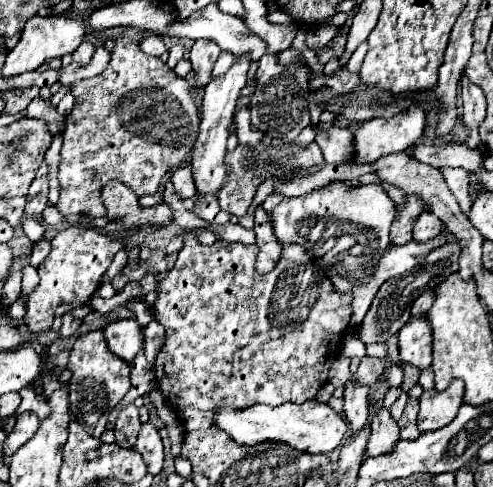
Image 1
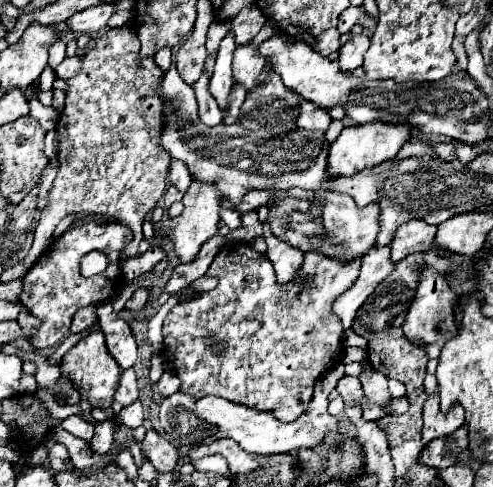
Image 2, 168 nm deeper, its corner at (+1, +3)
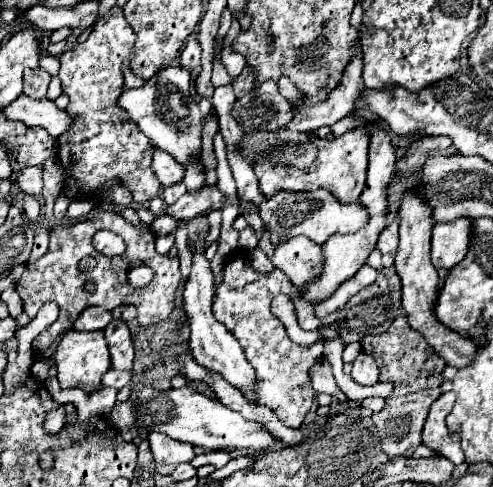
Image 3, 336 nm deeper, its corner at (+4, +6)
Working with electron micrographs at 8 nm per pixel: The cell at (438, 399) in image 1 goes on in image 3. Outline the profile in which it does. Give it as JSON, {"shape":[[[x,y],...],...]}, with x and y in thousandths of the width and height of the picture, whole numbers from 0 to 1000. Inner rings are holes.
{"shape":[[[897,807],[884,819],[884,828],[872,832],[872,844],[868,844],[868,856],[860,869],[856,910],[864,918],[872,918],[876,926],[888,926],[897,938],[913,943],[921,955],[933,955],[941,947],[933,906],[929,906],[929,897],[921,897],[913,889],[913,881],[905,877],[905,864],[901,864],[921,832],[921,819],[925,815],[917,807]]]}

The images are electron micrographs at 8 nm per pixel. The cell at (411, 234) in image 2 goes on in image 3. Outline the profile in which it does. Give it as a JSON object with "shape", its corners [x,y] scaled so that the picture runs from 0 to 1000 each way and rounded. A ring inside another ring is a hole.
{"shape":[[[799,446],[799,454],[771,478],[771,491],[767,491],[763,507],[775,520],[779,548],[799,544],[799,524],[803,524],[803,511],[807,511],[807,462],[811,462],[811,450]]]}

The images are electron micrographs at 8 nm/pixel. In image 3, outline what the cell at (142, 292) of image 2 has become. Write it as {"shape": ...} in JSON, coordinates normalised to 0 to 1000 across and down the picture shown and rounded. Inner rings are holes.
{"shape":[[[243,626],[227,639],[227,647],[243,651],[252,659],[268,659],[268,655],[276,655],[276,630],[272,626]]]}

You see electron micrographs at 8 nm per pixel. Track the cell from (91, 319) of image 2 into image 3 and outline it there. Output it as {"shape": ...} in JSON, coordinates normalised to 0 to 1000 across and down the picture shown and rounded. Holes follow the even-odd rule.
{"shape":[[[174,630],[170,643],[162,643],[162,651],[150,659],[150,676],[154,680],[195,680],[195,676],[211,676],[219,655],[227,655],[227,643],[203,630]]]}

